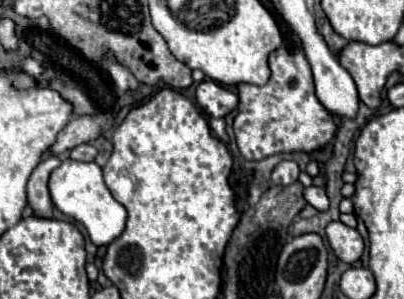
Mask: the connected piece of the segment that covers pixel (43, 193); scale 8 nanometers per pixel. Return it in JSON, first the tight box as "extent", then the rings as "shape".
{"extent":[28,155,60,217],"shape":[[[50,155],[44,161],[40,161],[40,165],[30,175],[28,203],[32,205],[34,215],[40,215],[40,217],[52,215],[52,199],[50,199],[50,191],[48,191],[48,179],[50,179],[52,169],[56,169],[58,165],[60,165],[60,159],[56,155]]]}

